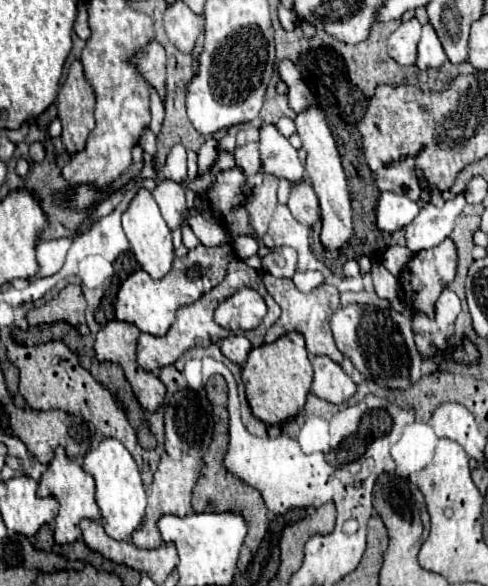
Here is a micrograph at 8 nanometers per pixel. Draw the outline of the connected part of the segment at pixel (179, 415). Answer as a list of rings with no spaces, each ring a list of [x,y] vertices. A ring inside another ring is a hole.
[[[204,389],[176,393],[164,407],[164,419],[166,419],[166,435],[164,435],[166,451],[162,453],[160,465],[158,465],[158,469],[154,473],[154,481],[150,485],[150,497],[148,497],[144,521],[132,535],[132,543],[138,549],[156,549],[162,545],[160,533],[156,527],[156,523],[162,515],[186,517],[192,513],[190,497],[192,497],[192,489],[198,481],[198,473],[202,469],[202,453],[200,451],[208,451],[208,445],[212,441],[214,421],[212,421],[210,403],[206,399]]]

